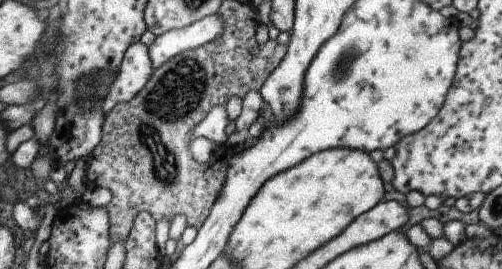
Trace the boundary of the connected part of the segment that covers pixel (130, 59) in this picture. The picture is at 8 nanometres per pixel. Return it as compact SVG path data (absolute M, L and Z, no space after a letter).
M139 42L127 46L109 86L107 104L128 102L147 83L152 70L147 46Z

